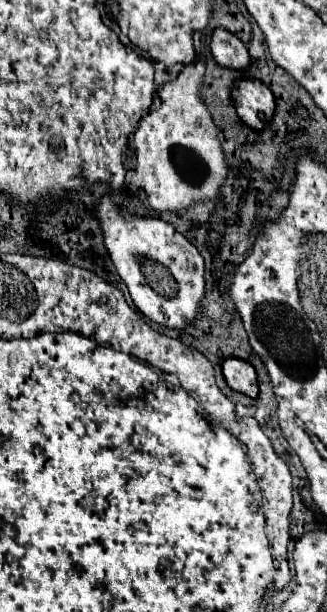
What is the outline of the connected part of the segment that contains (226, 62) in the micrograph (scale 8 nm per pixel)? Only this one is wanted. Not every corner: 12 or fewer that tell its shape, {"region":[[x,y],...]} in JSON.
{"region":[[222,27],[212,31],[210,51],[222,67],[250,65],[246,45]]}

